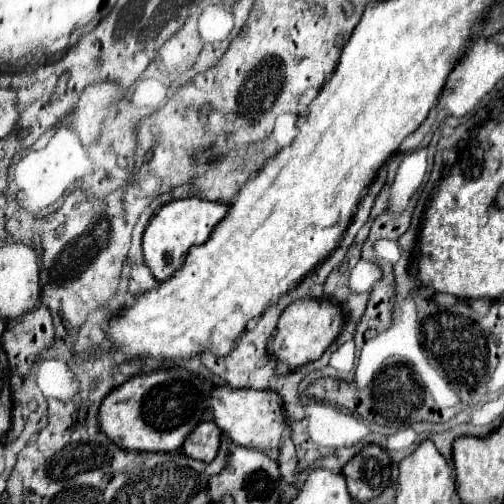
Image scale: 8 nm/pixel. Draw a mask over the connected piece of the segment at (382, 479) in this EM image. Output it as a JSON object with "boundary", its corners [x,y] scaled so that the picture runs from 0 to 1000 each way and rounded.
{"boundary":[[[744,881],[720,885],[677,933],[688,952],[688,972],[704,996],[728,996],[756,980],[776,956],[776,913]]]}

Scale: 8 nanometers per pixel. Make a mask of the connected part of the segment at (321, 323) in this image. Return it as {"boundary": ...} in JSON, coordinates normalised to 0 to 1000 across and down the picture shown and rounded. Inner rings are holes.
{"boundary":[[[589,595],[554,631],[550,659],[538,671],[530,698],[546,710],[546,722],[565,722],[569,734],[589,734],[609,718],[625,718],[669,671],[681,651],[681,619],[657,595]]]}

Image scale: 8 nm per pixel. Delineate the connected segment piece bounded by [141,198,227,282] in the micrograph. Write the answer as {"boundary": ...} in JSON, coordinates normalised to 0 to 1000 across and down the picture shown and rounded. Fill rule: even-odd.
{"boundary":[[[367,393],[367,397],[343,397],[327,405],[296,440],[284,464],[284,512],[292,532],[304,540],[308,556],[323,560],[331,556],[347,536],[359,532],[367,520],[371,496],[391,484],[407,484],[419,456],[442,437],[450,425],[450,405],[431,405],[415,397],[395,393]]]}

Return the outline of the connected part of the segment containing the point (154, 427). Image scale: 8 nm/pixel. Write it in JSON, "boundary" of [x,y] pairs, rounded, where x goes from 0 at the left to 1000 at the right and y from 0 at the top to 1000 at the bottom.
{"boundary":[[[371,730],[272,742],[228,770],[196,810],[196,853],[252,897],[343,897],[371,861],[403,837],[403,802],[423,762]]]}

